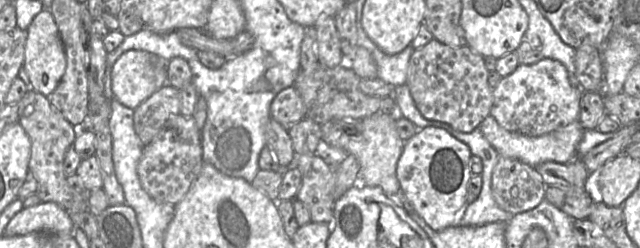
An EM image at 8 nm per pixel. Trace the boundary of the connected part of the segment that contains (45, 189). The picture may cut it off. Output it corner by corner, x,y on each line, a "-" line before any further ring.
28,89
18,102
18,122
31,142
29,171
37,180
36,194
42,202
55,202
70,213
88,211
87,200
75,193
66,181
63,161
67,150
73,145
80,126
69,123
50,103
47,96

